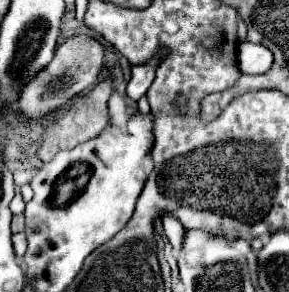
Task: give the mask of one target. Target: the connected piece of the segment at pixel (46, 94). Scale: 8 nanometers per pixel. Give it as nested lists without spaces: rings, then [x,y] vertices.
[[[86,34],[68,38],[62,46],[56,48],[54,60],[36,78],[32,78],[28,86],[24,86],[24,94],[20,94],[20,102],[16,104],[16,108],[28,118],[40,118],[62,108],[70,98],[96,84],[98,74],[102,70],[102,60],[104,60],[104,50],[98,40]]]

